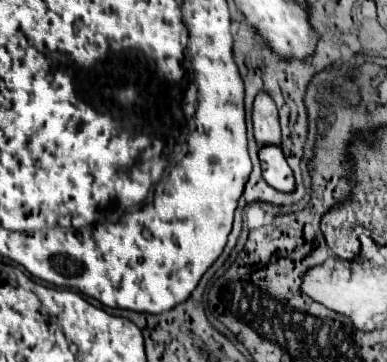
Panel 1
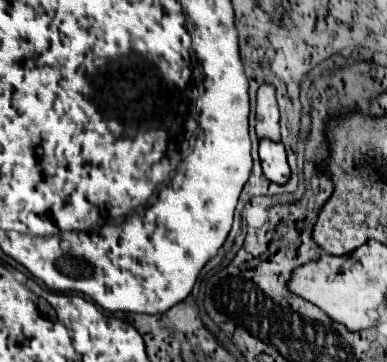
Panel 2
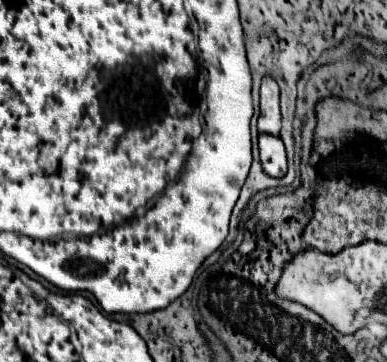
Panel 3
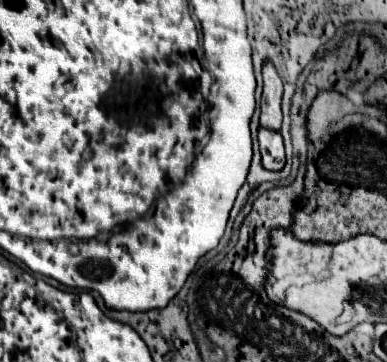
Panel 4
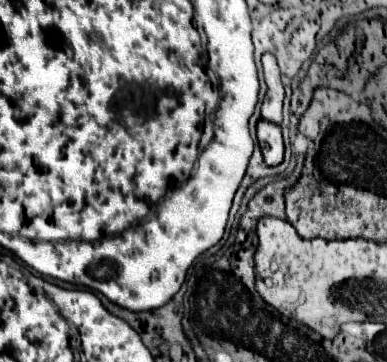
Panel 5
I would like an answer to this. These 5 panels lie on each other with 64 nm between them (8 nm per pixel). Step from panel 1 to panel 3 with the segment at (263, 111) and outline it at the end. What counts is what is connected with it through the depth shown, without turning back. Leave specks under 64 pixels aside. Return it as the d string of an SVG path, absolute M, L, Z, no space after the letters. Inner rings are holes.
M272 76L262 78L258 130L274 136L280 132L280 86Z

